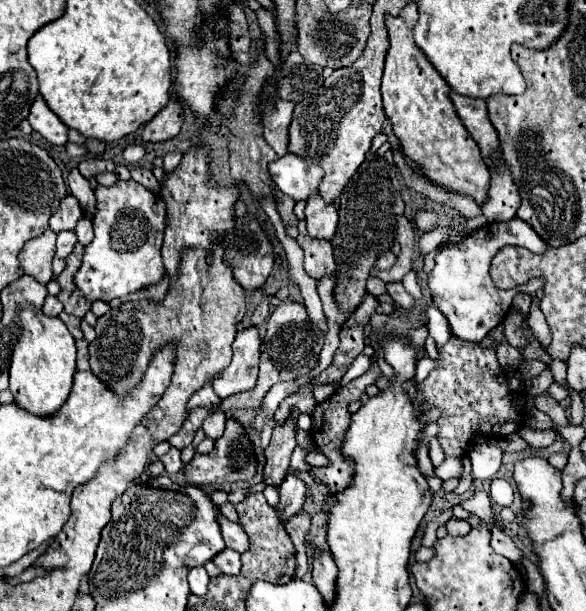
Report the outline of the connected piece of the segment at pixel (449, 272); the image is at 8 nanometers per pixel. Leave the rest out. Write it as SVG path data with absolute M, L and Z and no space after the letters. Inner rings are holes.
M520 220L520 226L508 226L508 222L496 222L492 226L482 226L480 230L470 232L462 242L444 244L438 250L436 266L428 278L428 288L432 292L434 306L446 316L452 334L468 342L480 342L484 336L488 336L490 330L494 330L498 324L506 320L516 292L534 294L544 288L544 280L530 280L514 290L502 292L492 284L492 278L488 274L490 260L502 246L512 244L512 246L526 246L526 248L536 248L538 252L544 252L546 248L540 248L544 246L542 242L544 240L536 234L536 230L528 226L524 220Z

